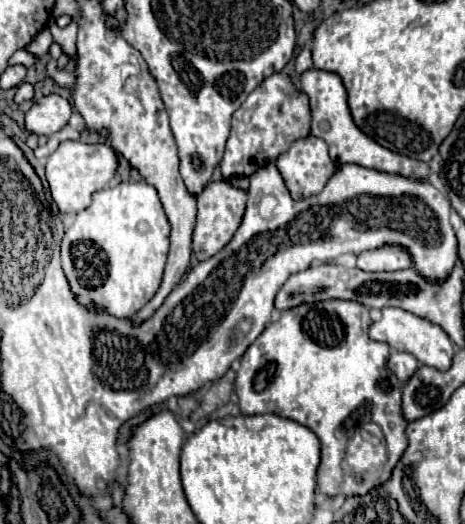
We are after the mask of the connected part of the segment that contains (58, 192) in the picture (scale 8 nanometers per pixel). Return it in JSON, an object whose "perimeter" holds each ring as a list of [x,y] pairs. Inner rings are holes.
{"perimeter":[[[65,140],[47,160],[47,180],[51,196],[61,212],[79,212],[91,204],[91,194],[109,184],[119,166],[117,152],[109,144],[85,144]]]}

